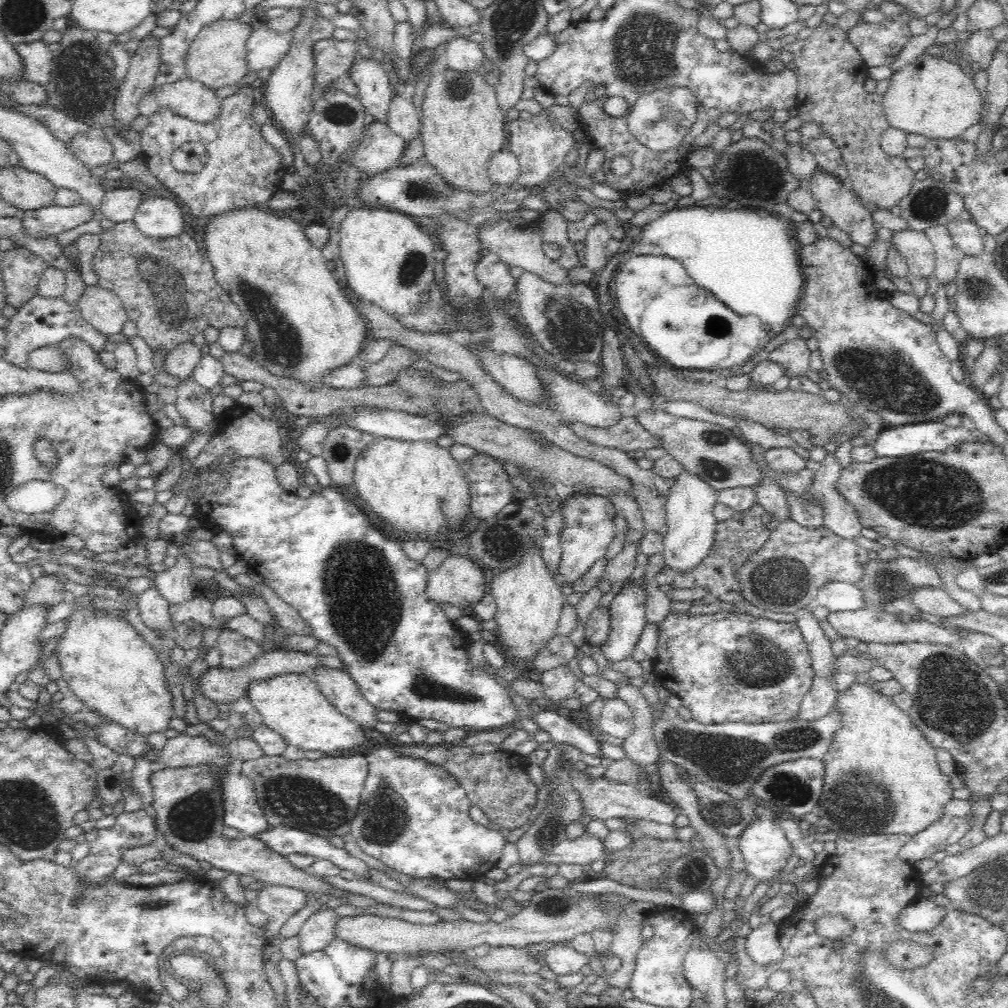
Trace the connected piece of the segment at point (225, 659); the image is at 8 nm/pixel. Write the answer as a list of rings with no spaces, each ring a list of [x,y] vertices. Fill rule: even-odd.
[[[222,626],[215,646],[220,651],[219,666],[225,669],[239,669],[249,665],[262,653],[254,639],[246,638],[226,626]]]

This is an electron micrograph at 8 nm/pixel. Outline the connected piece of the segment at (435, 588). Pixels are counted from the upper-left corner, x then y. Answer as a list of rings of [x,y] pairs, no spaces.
[[[448,555],[437,570],[429,574],[428,599],[452,604],[465,614],[484,596],[484,572],[466,556]]]

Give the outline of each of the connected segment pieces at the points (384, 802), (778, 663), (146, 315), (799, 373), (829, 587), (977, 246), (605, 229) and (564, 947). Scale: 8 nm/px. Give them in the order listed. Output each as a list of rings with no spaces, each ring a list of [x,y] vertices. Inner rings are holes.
[[[389,745],[374,748],[365,756],[369,765],[368,777],[350,828],[350,834],[362,853],[382,860],[398,873],[422,879],[436,877],[441,882],[452,878],[474,882],[496,866],[504,848],[504,837],[496,828],[488,829],[472,821],[472,803],[464,788],[448,773],[425,760],[408,758]]]
[[[672,611],[656,627],[660,636],[652,672],[657,685],[661,691],[676,694],[681,706],[688,708],[700,723],[779,723],[797,718],[800,705],[814,680],[808,643],[797,623],[776,622],[741,613],[690,614]]]
[[[133,220],[118,221],[114,228],[100,232],[100,246],[94,252],[92,268],[96,273],[96,287],[113,291],[125,307],[128,319],[136,324],[138,335],[152,350],[168,355],[177,346],[192,343],[194,337],[212,326],[223,329],[245,328],[240,310],[230,301],[230,296],[220,288],[208,259],[200,253],[198,243],[190,233],[168,239],[154,239],[142,234]]]
[[[797,337],[772,350],[767,361],[778,364],[788,378],[804,378],[810,372],[810,355],[806,340]]]
[[[848,582],[824,584],[818,589],[814,604],[824,606],[830,613],[855,611],[867,605],[861,586]]]
[[[957,219],[948,221],[945,224],[954,244],[964,255],[976,256],[983,252],[983,230],[970,220]]]
[[[605,223],[596,224],[587,232],[582,256],[580,256],[580,264],[586,270],[592,270],[595,274],[603,270],[609,261],[609,257],[606,256],[606,246],[611,237],[612,231]]]
[[[567,943],[559,944],[544,944],[542,947],[544,959],[548,968],[558,976],[566,976],[566,974],[580,974],[582,967],[590,958],[588,955],[576,951]]]

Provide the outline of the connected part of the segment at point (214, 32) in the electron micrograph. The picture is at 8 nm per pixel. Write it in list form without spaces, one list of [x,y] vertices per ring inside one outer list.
[[[250,18],[218,20],[202,28],[188,47],[184,61],[185,76],[215,90],[240,82],[248,73],[245,44],[253,23]]]

